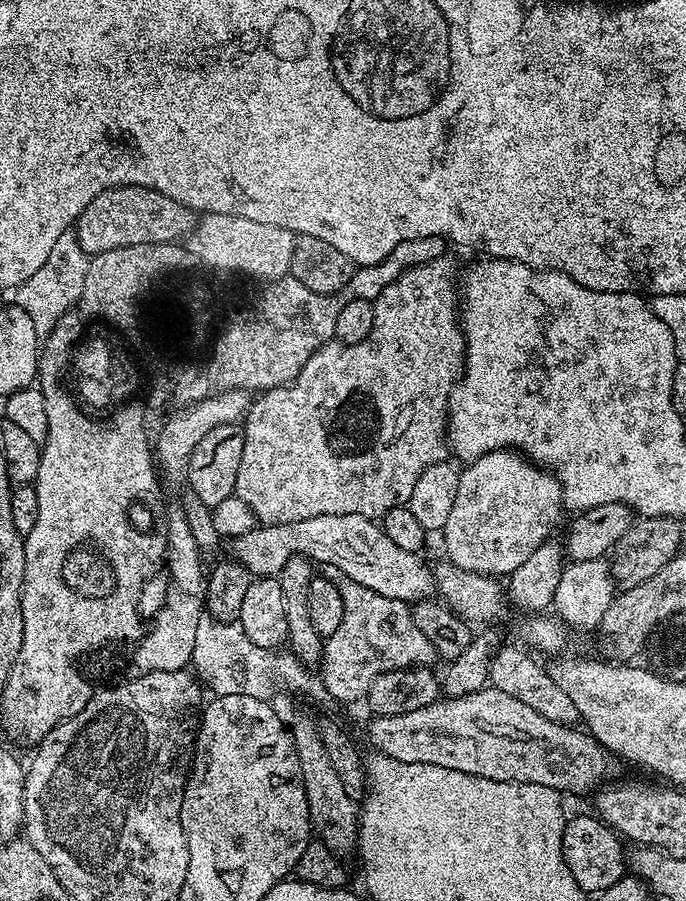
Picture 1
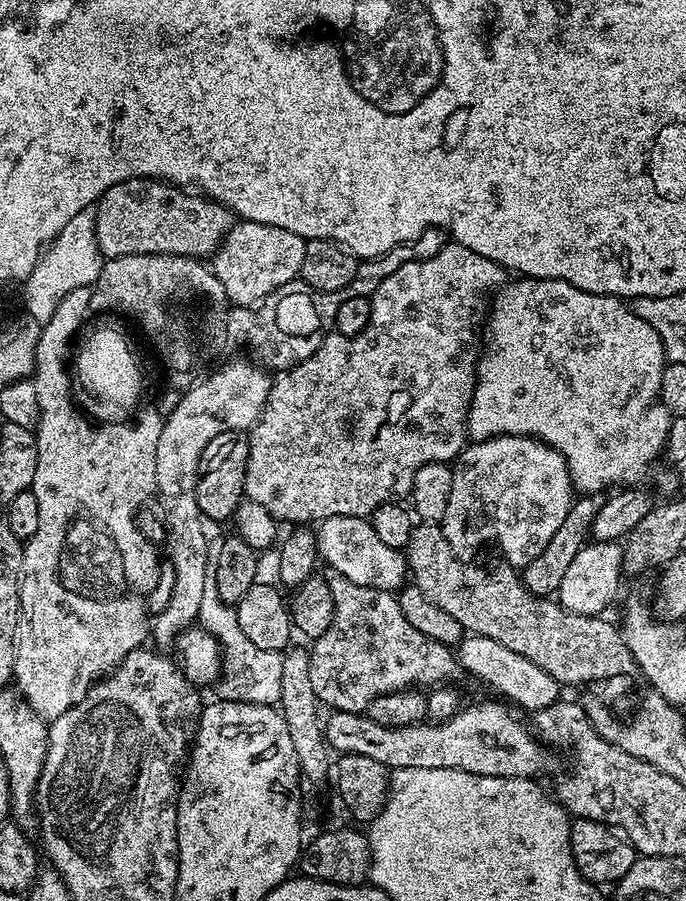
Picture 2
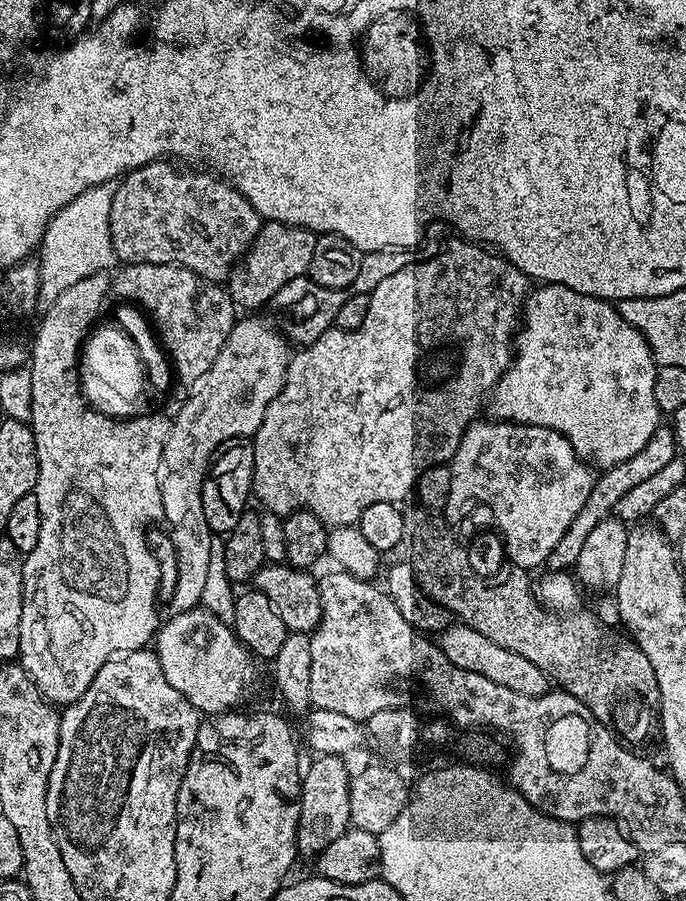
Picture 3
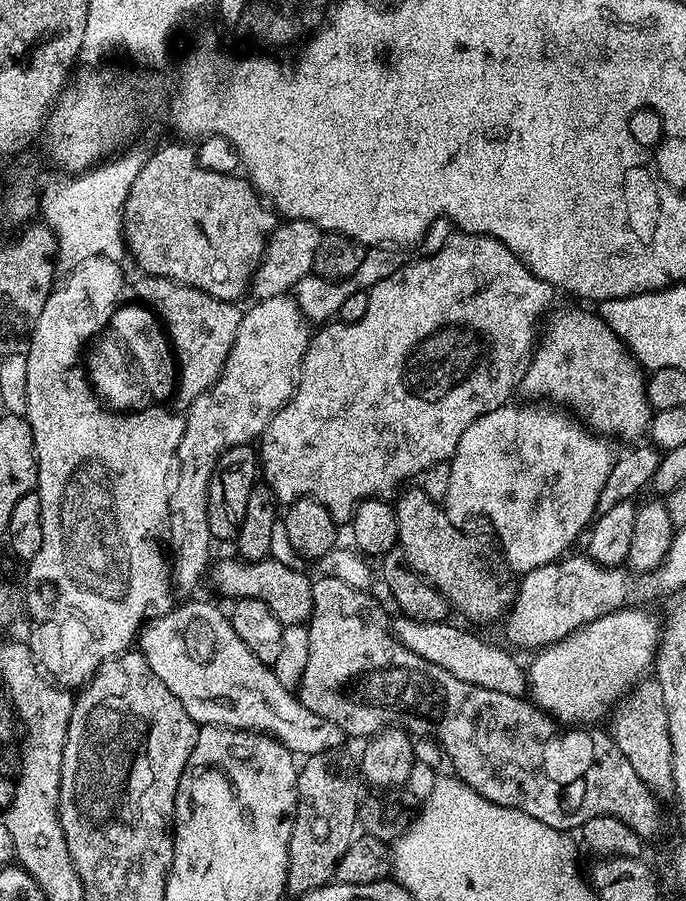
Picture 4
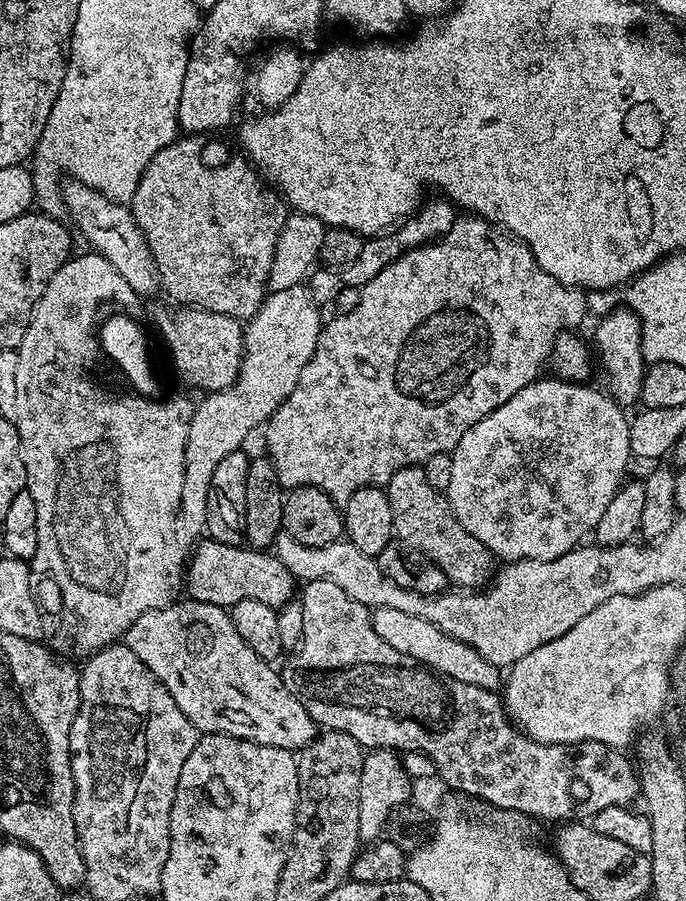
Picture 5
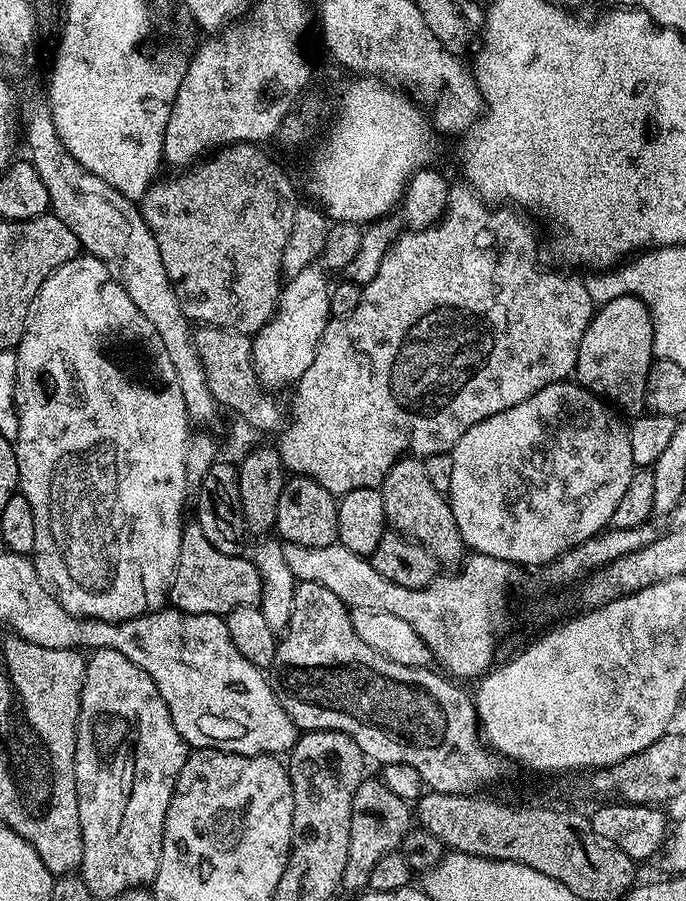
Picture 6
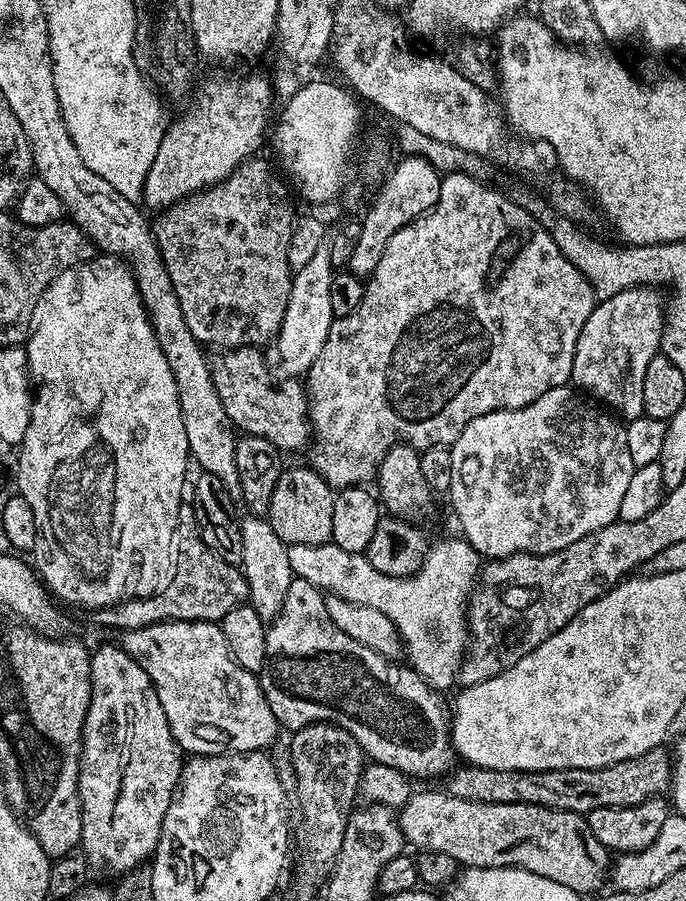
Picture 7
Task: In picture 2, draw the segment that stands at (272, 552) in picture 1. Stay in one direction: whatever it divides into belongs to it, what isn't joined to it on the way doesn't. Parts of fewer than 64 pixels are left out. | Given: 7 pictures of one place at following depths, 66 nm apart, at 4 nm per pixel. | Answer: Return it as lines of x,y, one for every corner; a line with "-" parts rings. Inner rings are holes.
331,516
315,525
314,539
319,559
323,563
325,560
331,571
350,578
350,582
391,593
404,587
409,575
405,553
381,542
378,534
374,534
371,519
363,516

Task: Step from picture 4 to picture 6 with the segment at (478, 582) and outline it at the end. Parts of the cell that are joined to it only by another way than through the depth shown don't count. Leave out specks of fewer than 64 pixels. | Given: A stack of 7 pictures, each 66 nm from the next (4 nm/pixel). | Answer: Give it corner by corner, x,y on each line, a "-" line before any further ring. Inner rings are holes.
401,458
397,460
395,466
386,474
384,483
380,485
379,490
382,494
382,506
386,506
386,518
395,531
402,533
403,536
409,536
412,540
417,540
441,565
452,563
455,565
457,562
463,561
466,555
466,545
454,522
454,514
448,504
447,495
434,490
434,485
430,483
430,477
426,475
423,459

